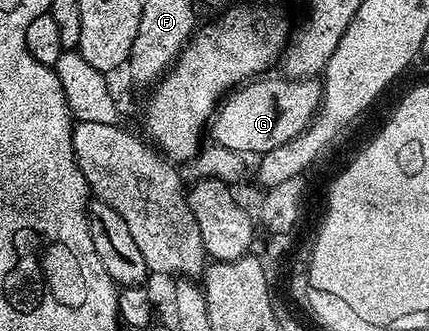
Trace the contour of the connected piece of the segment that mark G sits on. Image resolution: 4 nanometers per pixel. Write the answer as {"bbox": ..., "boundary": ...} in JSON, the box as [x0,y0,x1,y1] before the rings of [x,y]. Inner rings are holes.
{"bbox":[208,78,323,155],"boundary":[[[268,78],[243,84],[219,104],[208,127],[215,144],[261,155],[291,141],[308,128],[320,108],[323,84],[317,78]]]}

